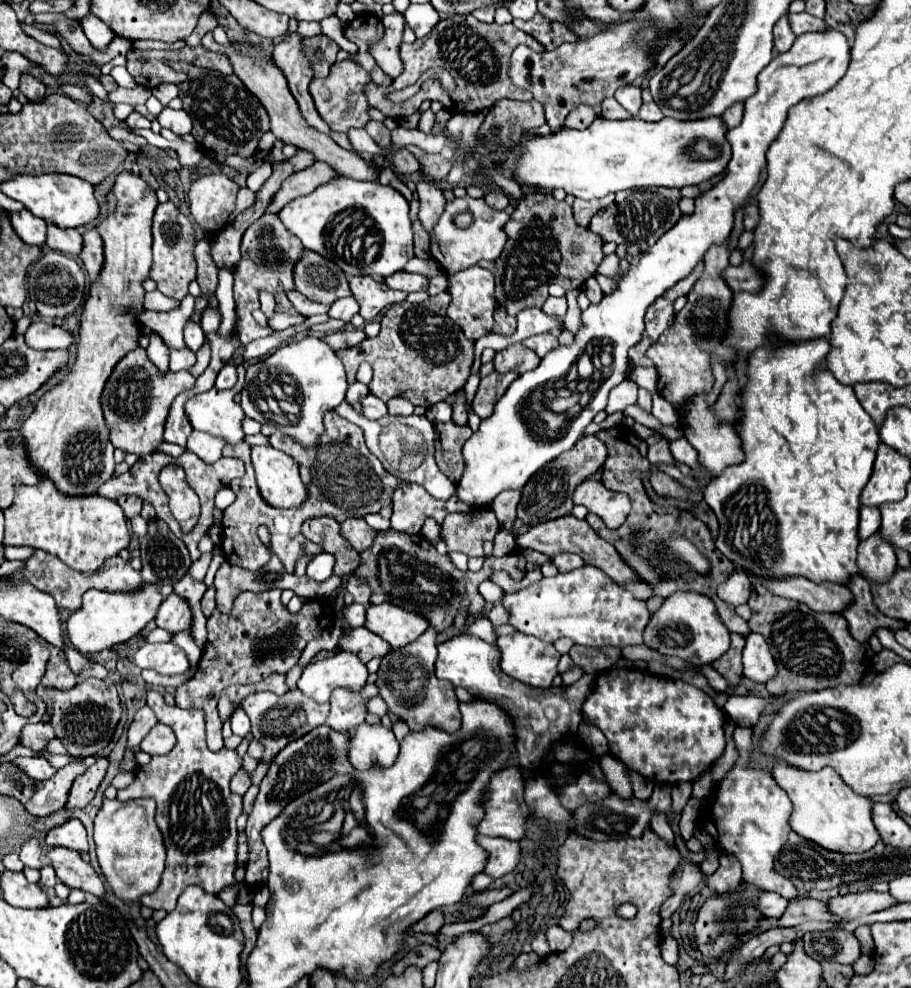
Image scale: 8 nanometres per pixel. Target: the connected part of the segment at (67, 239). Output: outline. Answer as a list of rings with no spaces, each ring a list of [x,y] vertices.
[[[49,224],[49,234],[45,242],[51,250],[77,256],[81,252],[81,234],[77,228],[59,228],[57,224]]]

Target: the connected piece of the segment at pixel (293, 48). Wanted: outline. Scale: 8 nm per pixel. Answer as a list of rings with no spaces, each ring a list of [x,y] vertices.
[[[289,34],[283,42],[279,42],[271,54],[271,62],[285,74],[289,90],[291,90],[293,98],[297,100],[301,114],[305,116],[309,126],[313,126],[321,132],[329,132],[329,126],[319,116],[319,112],[313,104],[313,98],[309,94],[309,82],[313,78],[313,72],[309,66],[309,58],[305,58],[301,52],[301,36]]]

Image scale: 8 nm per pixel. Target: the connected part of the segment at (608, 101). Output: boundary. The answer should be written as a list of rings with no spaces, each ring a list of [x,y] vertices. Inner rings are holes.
[[[605,98],[601,102],[601,116],[609,118],[609,120],[623,120],[623,118],[631,118],[629,112],[619,108],[619,102],[615,98]]]

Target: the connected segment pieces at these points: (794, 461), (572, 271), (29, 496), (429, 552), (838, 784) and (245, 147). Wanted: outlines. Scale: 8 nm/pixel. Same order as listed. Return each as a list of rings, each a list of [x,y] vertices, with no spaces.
[[[815,338],[815,340],[803,340],[803,342],[781,342],[779,346],[767,342],[759,348],[755,348],[747,358],[745,368],[745,382],[739,392],[739,410],[741,420],[737,424],[737,434],[741,438],[741,450],[745,454],[745,460],[739,464],[731,464],[723,470],[723,474],[703,488],[705,502],[713,508],[717,520],[719,520],[719,536],[715,540],[715,546],[737,566],[757,574],[757,576],[787,576],[787,574],[801,574],[809,580],[817,582],[841,582],[845,584],[851,574],[857,574],[857,512],[859,512],[859,494],[861,488],[867,484],[875,460],[875,452],[879,446],[879,430],[873,424],[871,416],[863,410],[861,402],[857,400],[851,386],[845,386],[831,376],[831,372],[825,368],[825,358],[831,350],[829,338]]]
[[[537,192],[537,194],[531,194],[531,196],[523,196],[523,198],[519,200],[519,204],[517,204],[515,212],[511,214],[511,220],[507,222],[505,232],[509,234],[509,240],[507,240],[507,244],[505,244],[505,252],[499,256],[499,260],[497,260],[497,262],[491,262],[491,266],[493,266],[495,270],[489,270],[489,272],[493,272],[495,282],[497,282],[497,286],[495,286],[495,298],[497,298],[497,302],[507,310],[507,314],[509,314],[509,316],[517,316],[517,312],[521,312],[521,310],[525,310],[525,308],[531,308],[531,306],[541,308],[541,306],[545,304],[547,296],[549,296],[547,288],[549,288],[549,284],[553,284],[553,282],[559,282],[565,290],[579,288],[579,286],[581,286],[589,276],[593,276],[593,274],[595,274],[595,268],[597,268],[597,266],[601,264],[601,260],[603,260],[603,250],[601,250],[603,240],[601,240],[601,238],[597,238],[597,236],[593,236],[593,232],[587,232],[587,230],[579,228],[579,226],[575,224],[575,220],[573,220],[571,206],[567,206],[567,204],[563,204],[563,202],[555,202],[549,194],[541,194],[541,192]]]
[[[51,480],[35,486],[17,484],[13,504],[5,514],[5,546],[33,546],[57,554],[67,566],[79,572],[97,570],[105,558],[129,546],[131,534],[121,506],[99,494],[69,496],[57,490]]]
[[[395,530],[379,532],[373,546],[361,552],[361,562],[355,568],[355,574],[361,574],[369,586],[371,586],[371,602],[391,602],[399,608],[407,608],[411,612],[421,614],[425,620],[429,620],[429,626],[437,630],[437,634],[445,632],[449,626],[453,626],[453,620],[459,612],[459,606],[463,600],[469,600],[471,606],[467,608],[467,616],[479,616],[485,610],[485,600],[479,594],[479,584],[485,580],[491,580],[491,576],[497,571],[505,571],[514,581],[521,581],[525,575],[518,569],[519,558],[525,558],[527,562],[543,564],[551,560],[545,554],[533,552],[533,550],[519,550],[517,554],[511,552],[501,558],[485,558],[485,564],[479,572],[461,572],[453,566],[453,562],[447,556],[439,556],[435,546],[423,540],[421,536],[411,536]]]
[[[775,760],[773,778],[793,802],[789,824],[797,834],[813,840],[815,844],[823,844],[823,848],[845,854],[867,852],[879,842],[879,832],[871,820],[871,800],[853,792],[833,768],[825,766],[819,772],[809,772],[783,760]]]
[[[183,66],[187,80],[179,84],[179,98],[183,100],[183,108],[191,114],[193,118],[193,130],[191,134],[197,138],[199,146],[203,150],[213,148],[217,152],[217,164],[221,166],[227,154],[239,154],[243,158],[251,156],[257,150],[257,142],[259,138],[269,130],[269,116],[265,112],[265,108],[261,106],[261,102],[245,88],[245,84],[237,78],[237,76],[225,76],[221,72],[215,70],[207,70],[207,68],[197,68],[197,66]]]

